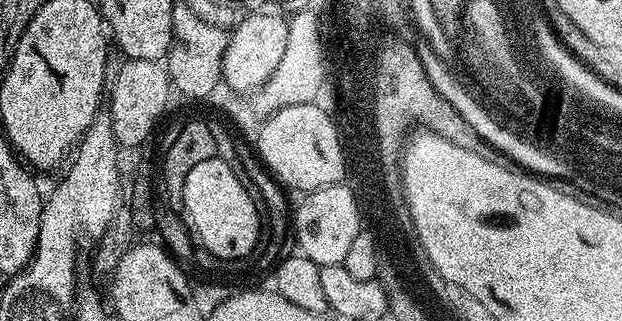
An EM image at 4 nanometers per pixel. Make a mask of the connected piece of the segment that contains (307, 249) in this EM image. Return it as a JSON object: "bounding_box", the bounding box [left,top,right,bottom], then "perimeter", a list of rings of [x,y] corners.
{"bounding_box":[296,184,362,266],"perimeter":[[[337,184],[335,186],[324,186],[320,190],[315,190],[312,193],[305,193],[303,197],[300,198],[300,207],[296,210],[296,242],[298,245],[299,253],[303,254],[304,257],[311,260],[316,266],[338,266],[343,264],[346,260],[346,252],[350,252],[350,244],[354,244],[354,236],[358,236],[362,229],[362,223],[360,223],[360,212],[362,216],[362,206],[356,203],[356,194],[351,190],[350,187],[344,186],[345,184]]]}

